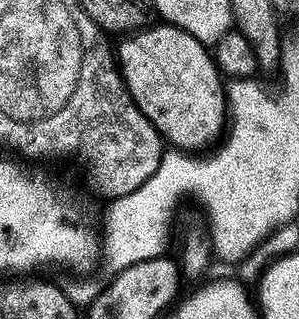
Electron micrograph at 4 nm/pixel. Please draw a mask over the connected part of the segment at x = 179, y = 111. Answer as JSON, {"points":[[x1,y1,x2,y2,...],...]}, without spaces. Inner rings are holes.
{"points":[[161,24,125,37,116,50,116,60,126,82,127,93,151,120,163,139,175,150,202,152,205,146,219,143,228,126,228,106,224,78,211,51,203,42,178,26]]}

